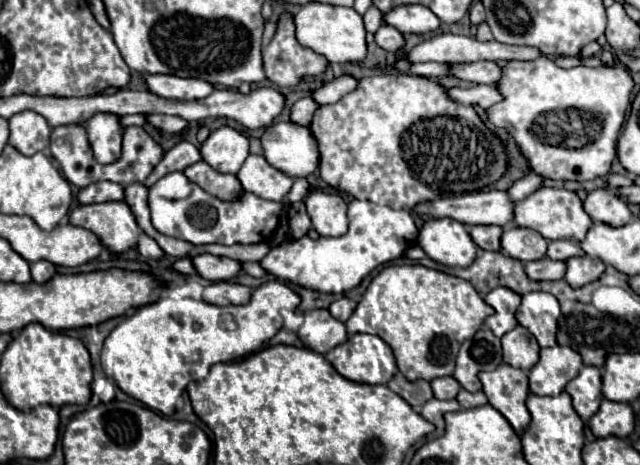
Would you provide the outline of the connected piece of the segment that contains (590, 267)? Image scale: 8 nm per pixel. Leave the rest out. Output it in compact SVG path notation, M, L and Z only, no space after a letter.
M582 256L582 258L570 258L566 260L566 276L564 280L574 286L574 288L580 288L588 282L594 282L602 276L602 272L606 270L606 264L598 258L590 258L590 256Z

